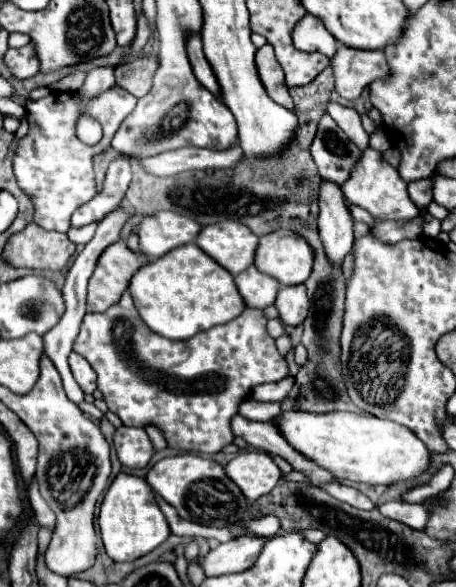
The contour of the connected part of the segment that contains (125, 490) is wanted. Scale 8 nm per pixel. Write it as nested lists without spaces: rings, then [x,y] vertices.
[[[123,472],[115,476],[103,498],[99,512],[99,532],[107,556],[115,562],[133,562],[155,550],[171,534],[163,512],[155,504],[151,486],[143,478]]]

